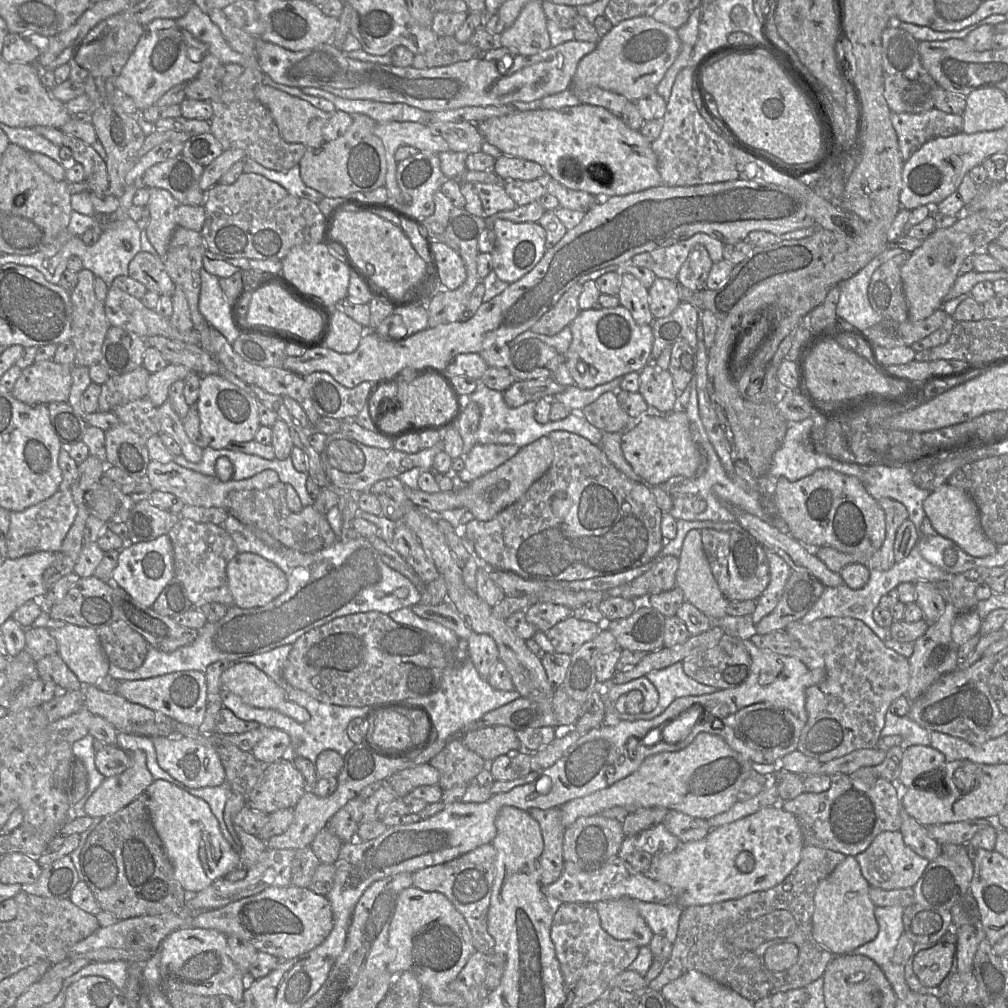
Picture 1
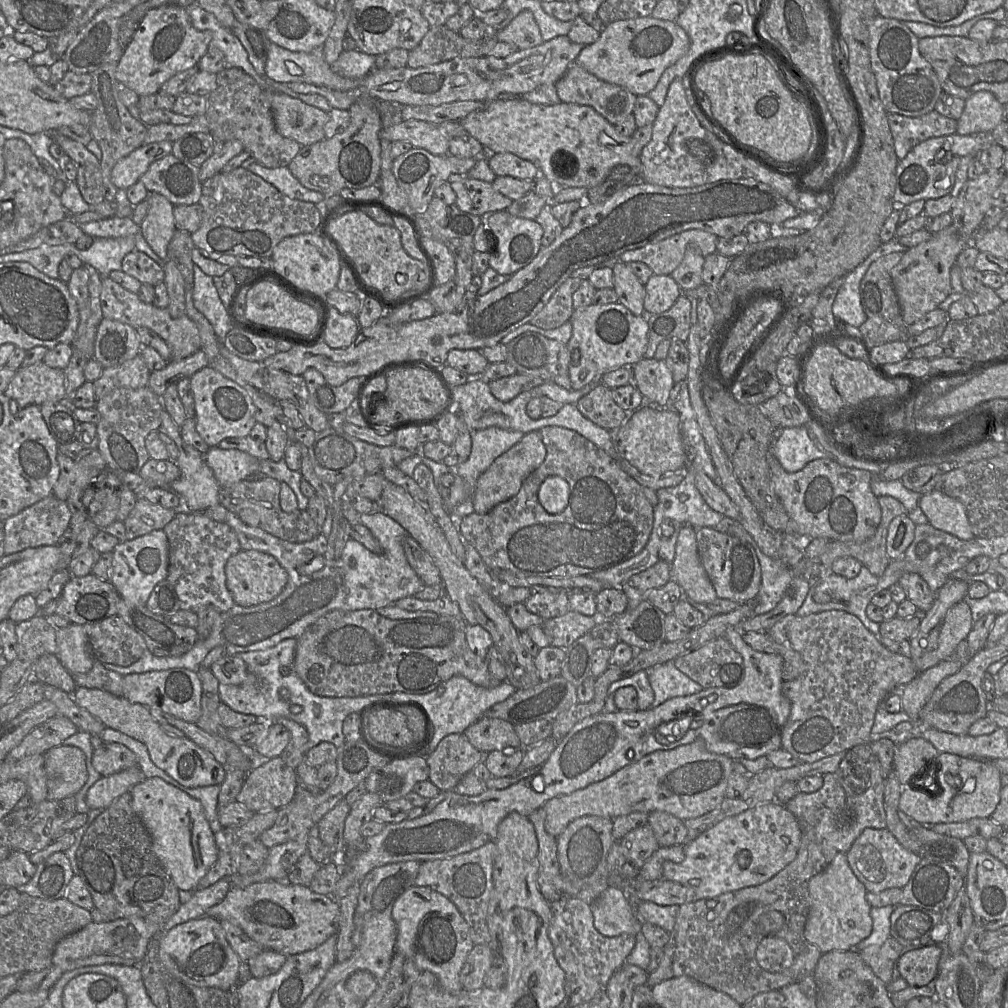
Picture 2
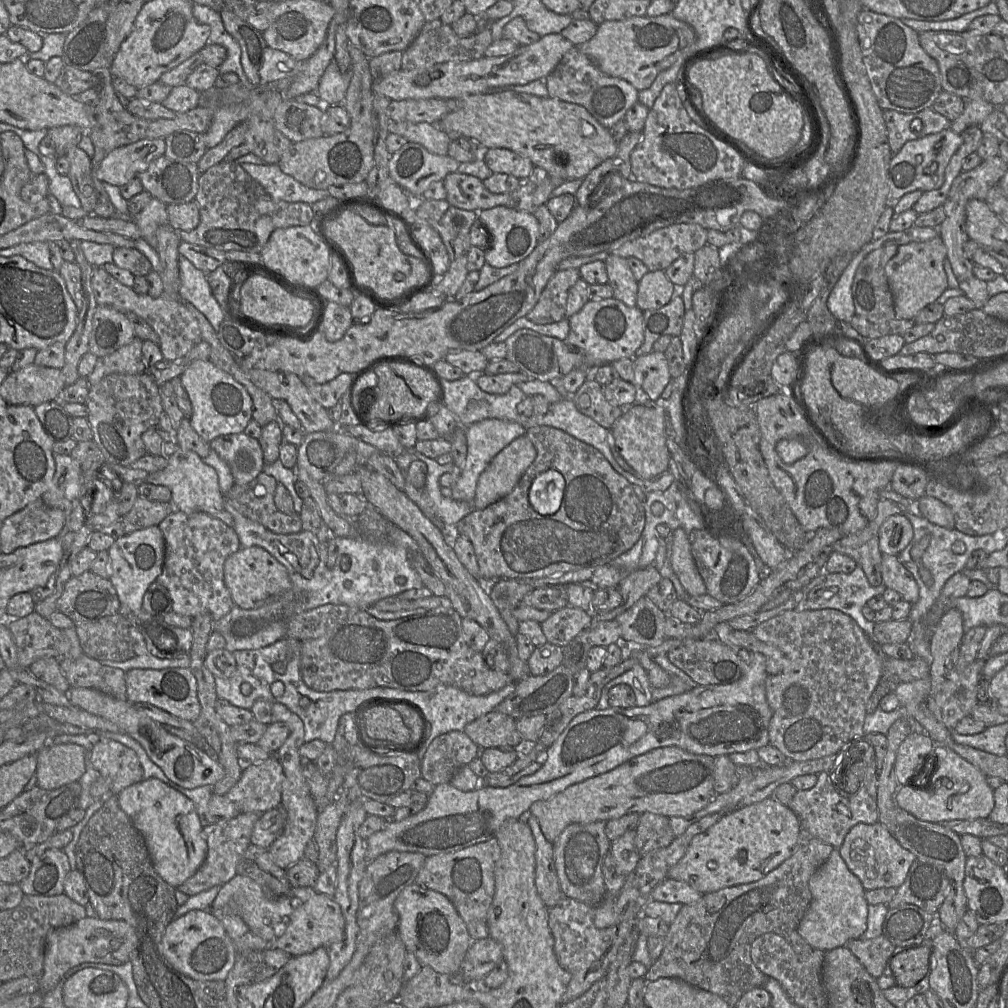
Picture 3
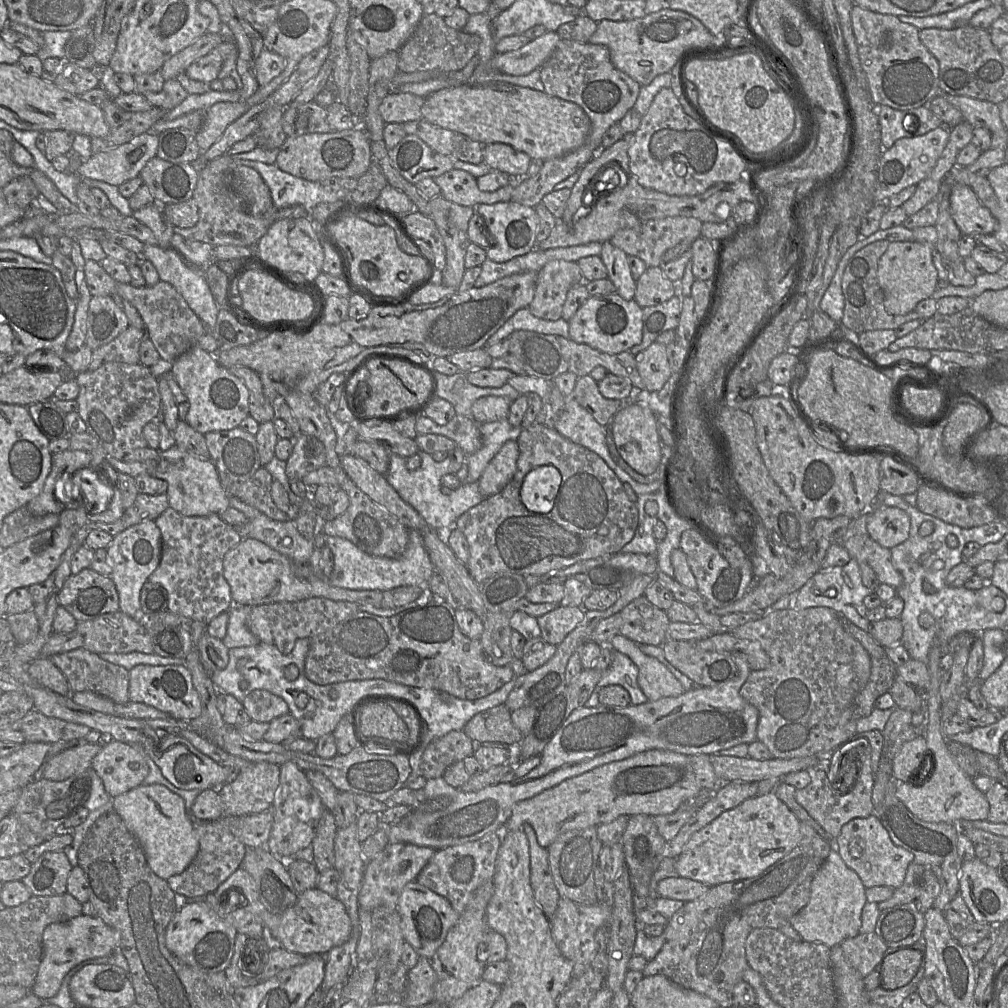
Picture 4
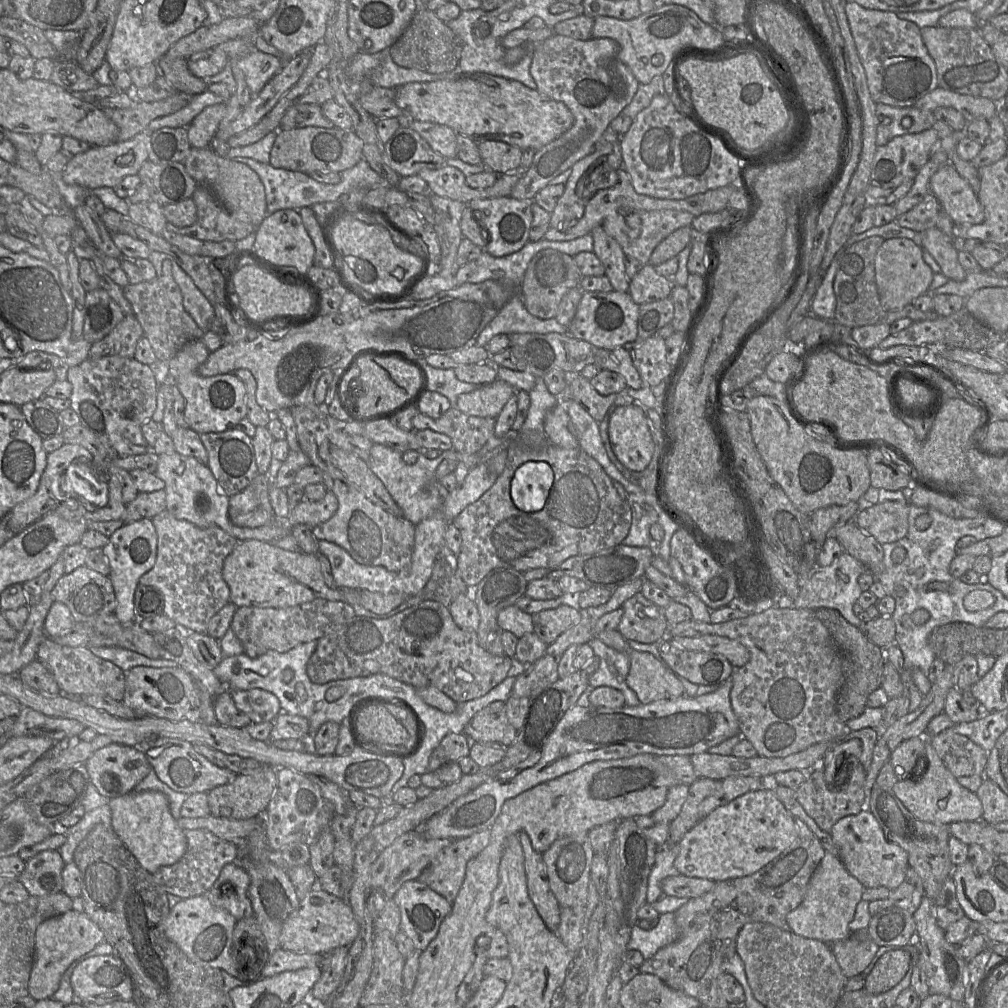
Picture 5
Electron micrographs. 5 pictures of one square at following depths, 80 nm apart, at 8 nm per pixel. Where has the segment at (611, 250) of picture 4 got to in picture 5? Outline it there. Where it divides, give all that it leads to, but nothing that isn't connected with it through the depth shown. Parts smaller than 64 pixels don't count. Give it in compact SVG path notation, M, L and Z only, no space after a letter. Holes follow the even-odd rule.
M602 226L595 227L591 236L593 238L593 253L602 262L605 275L610 280L613 289L629 293L630 279L626 275L624 257L621 246L609 236Z

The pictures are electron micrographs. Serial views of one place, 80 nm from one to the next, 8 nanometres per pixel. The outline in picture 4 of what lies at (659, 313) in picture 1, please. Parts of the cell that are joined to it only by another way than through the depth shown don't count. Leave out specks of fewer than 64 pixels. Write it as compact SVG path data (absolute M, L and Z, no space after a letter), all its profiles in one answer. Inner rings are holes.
M648 267L636 280L634 300L642 307L668 301L675 295L675 283L668 279L661 267Z

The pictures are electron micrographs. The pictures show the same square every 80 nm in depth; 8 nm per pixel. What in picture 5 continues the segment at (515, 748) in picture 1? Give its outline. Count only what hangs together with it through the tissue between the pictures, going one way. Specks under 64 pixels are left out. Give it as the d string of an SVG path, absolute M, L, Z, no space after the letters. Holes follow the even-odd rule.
M495 701L477 712L463 733L475 742L499 742L510 747L516 739L517 731L508 720L505 702Z

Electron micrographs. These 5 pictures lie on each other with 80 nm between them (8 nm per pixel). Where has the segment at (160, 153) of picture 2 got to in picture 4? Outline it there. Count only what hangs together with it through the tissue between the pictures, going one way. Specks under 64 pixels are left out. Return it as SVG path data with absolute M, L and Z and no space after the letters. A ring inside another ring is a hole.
M143 133L130 142L111 150L93 154L79 164L72 154L72 171L82 178L103 181L119 186L126 181L140 176L146 163L156 157L158 136Z

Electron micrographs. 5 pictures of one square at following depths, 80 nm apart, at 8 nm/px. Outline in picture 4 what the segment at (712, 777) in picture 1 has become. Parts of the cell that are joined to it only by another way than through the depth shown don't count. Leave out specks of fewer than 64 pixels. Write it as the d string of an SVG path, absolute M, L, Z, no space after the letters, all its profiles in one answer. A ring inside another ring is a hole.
M652 749L598 766L517 802L505 823L505 830L519 829L528 823L535 830L539 845L548 848L560 834L608 824L620 816L672 814L685 801L696 799L701 792L688 756Z

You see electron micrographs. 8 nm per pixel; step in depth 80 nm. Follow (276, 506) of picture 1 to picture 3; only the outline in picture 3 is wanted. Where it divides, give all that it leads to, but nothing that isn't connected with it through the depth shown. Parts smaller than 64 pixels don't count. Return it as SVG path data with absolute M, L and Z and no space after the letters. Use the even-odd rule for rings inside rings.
M262 471L246 484L233 485L225 498L243 516L275 534L303 531L298 513L285 514L277 509L274 501L276 485L275 478Z

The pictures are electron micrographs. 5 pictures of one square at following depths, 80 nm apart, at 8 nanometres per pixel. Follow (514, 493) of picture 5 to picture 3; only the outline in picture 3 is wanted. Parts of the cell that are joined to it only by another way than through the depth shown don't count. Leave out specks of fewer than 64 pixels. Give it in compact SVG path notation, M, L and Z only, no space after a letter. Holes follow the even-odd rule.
M554 469L539 474L529 489L529 502L542 515L552 515L559 509L565 488L562 474Z

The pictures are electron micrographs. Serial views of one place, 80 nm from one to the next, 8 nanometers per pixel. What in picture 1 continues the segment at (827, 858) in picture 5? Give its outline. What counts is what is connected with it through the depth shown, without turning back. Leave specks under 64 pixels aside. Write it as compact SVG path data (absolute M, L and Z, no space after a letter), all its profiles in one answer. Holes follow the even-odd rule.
M854 856L846 858L817 886L814 895L812 934L817 943L835 956L844 955L874 940L878 924L874 916L875 905L869 897L870 885L863 877Z

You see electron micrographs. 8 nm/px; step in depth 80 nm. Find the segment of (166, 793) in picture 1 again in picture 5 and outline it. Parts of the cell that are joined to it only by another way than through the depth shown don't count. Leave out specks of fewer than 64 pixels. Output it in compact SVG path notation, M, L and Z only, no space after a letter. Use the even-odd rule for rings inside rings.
M159 791L130 792L126 795L111 798L108 801L111 809L111 826L138 863L148 872L154 874L164 866L179 861L187 849L184 829L170 812L168 797Z

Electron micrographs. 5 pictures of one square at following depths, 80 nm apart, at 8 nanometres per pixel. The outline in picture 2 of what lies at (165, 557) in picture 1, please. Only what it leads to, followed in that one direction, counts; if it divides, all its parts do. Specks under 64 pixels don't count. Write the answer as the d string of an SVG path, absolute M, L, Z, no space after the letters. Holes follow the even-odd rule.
M154 530L132 540L120 541L113 553L109 581L118 594L136 606L146 606L154 587L165 580L169 564L169 542L163 530Z

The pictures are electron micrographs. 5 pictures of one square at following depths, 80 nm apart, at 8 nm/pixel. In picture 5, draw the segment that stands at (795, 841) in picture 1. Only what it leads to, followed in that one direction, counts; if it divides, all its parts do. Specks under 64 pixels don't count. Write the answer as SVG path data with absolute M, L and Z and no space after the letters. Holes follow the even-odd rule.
M763 781L764 788L749 791L713 810L690 829L679 842L674 866L681 875L720 882L751 875L791 847L798 837L795 818L777 798L774 786Z

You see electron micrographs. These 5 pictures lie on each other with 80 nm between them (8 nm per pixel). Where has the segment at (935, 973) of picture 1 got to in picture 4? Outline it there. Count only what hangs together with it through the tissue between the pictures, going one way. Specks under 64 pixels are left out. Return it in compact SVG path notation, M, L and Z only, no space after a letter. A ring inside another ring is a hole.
M898 947L893 953L887 954L881 963L880 987L885 990L894 990L907 985L923 967L924 950Z

